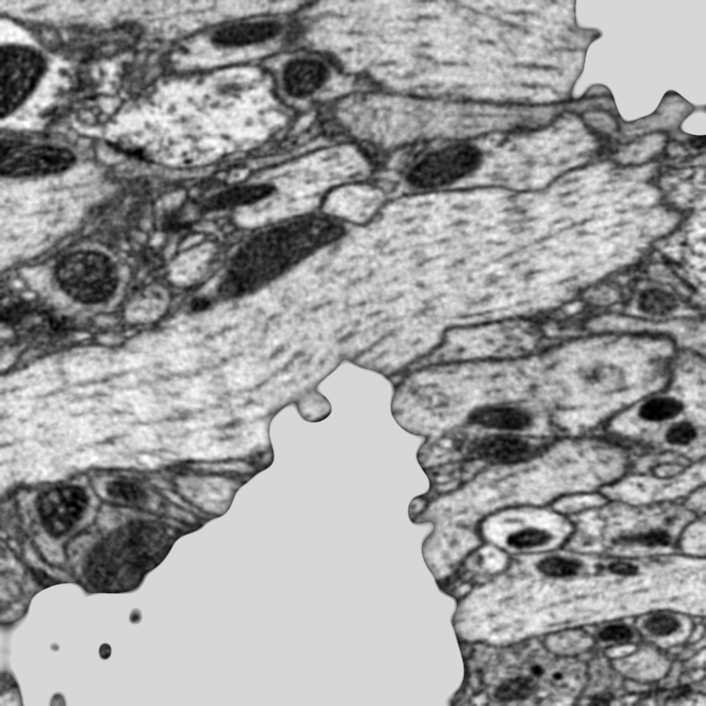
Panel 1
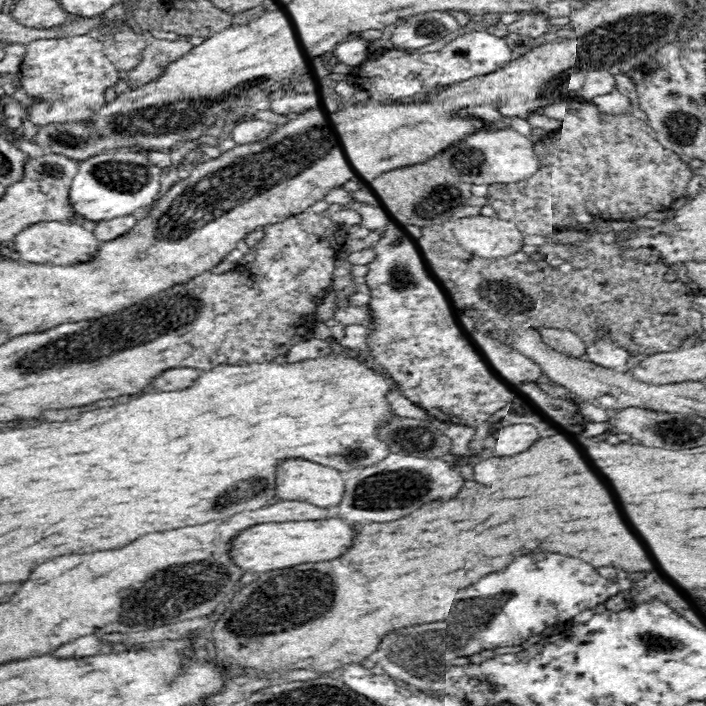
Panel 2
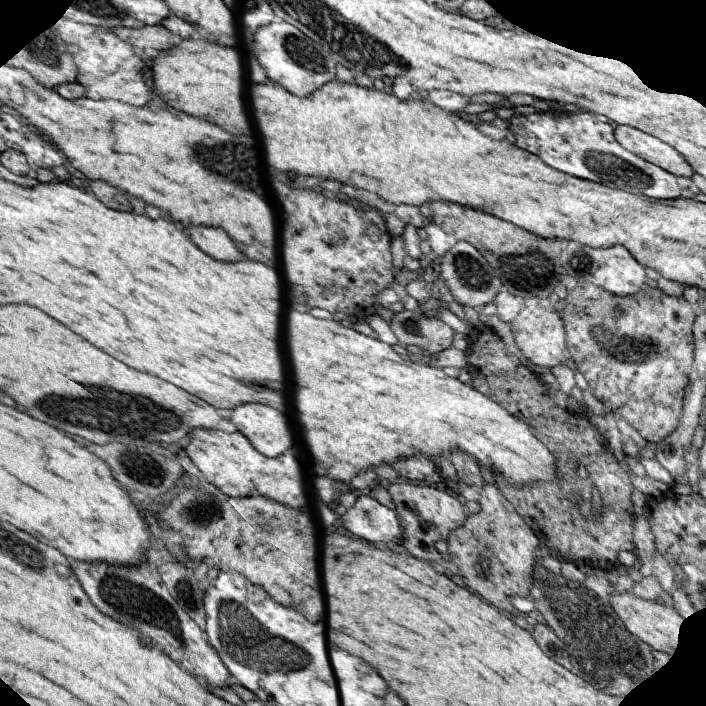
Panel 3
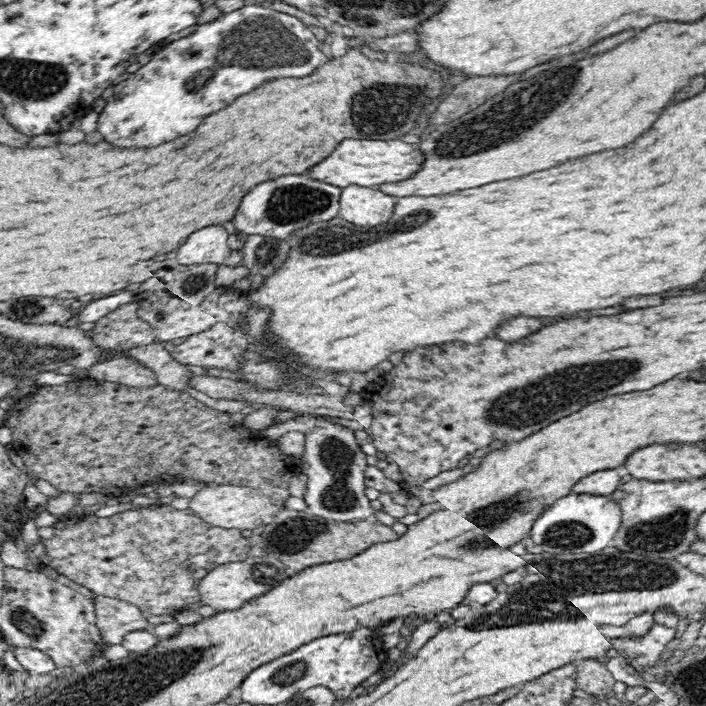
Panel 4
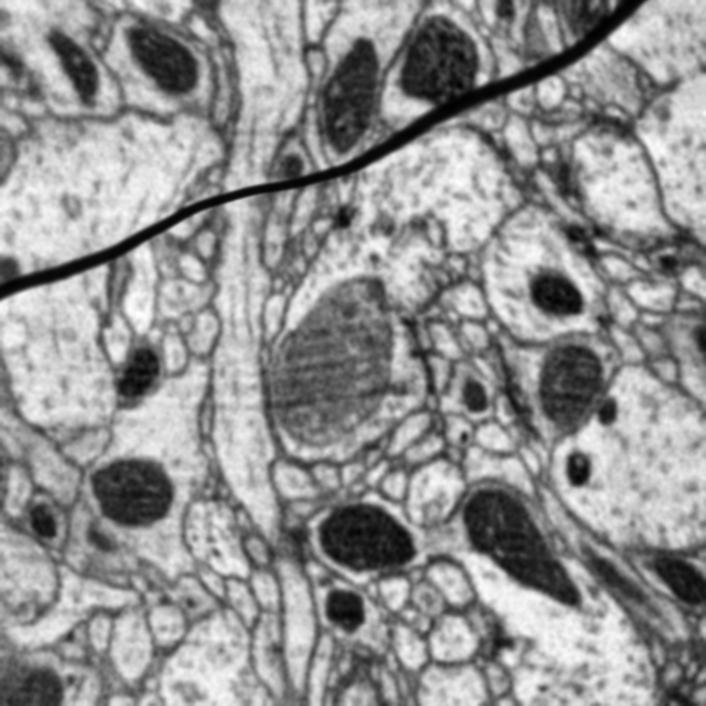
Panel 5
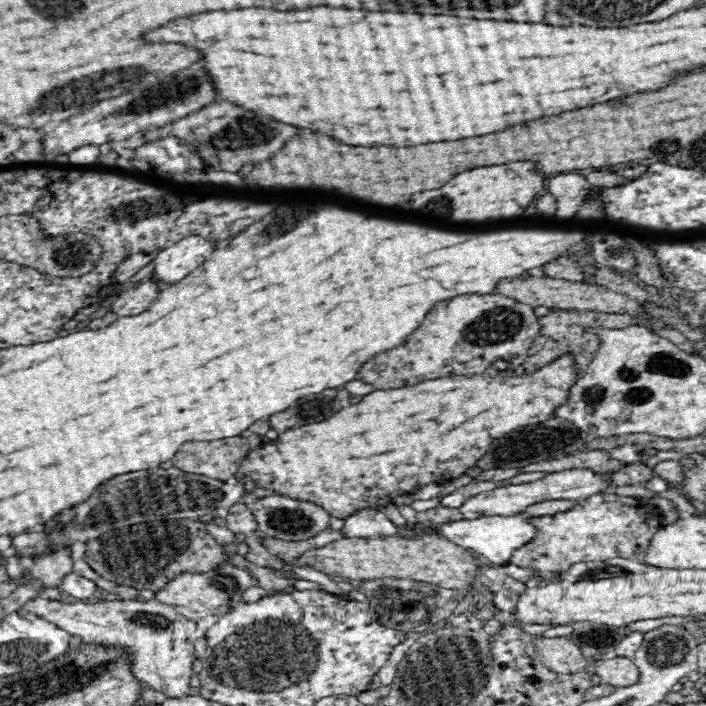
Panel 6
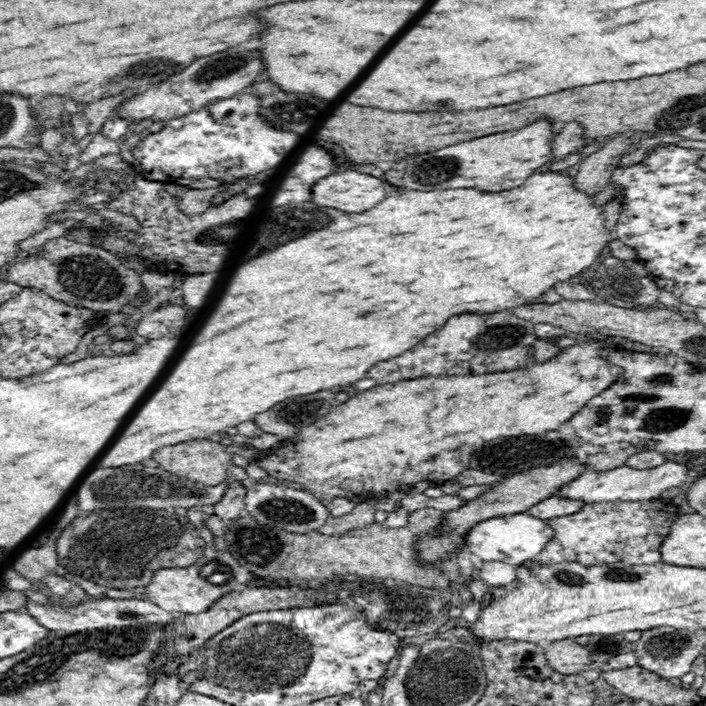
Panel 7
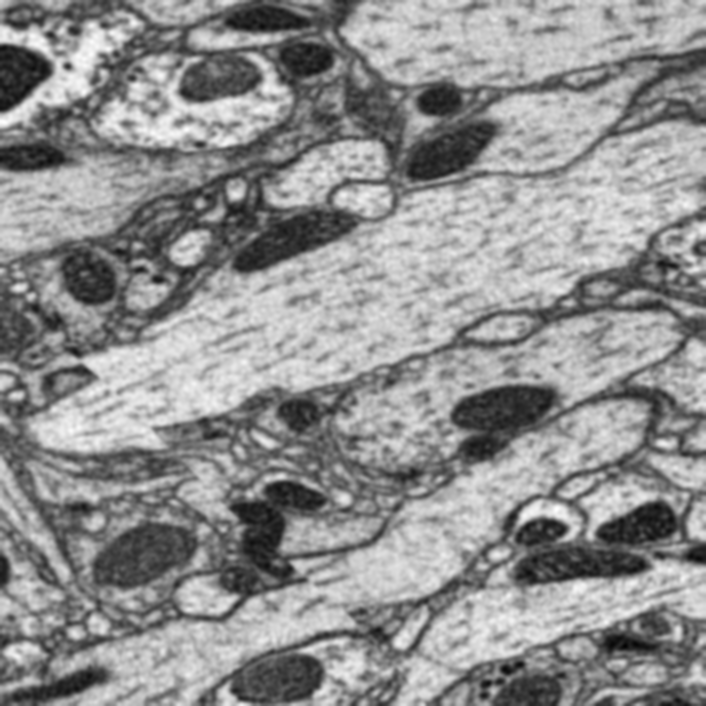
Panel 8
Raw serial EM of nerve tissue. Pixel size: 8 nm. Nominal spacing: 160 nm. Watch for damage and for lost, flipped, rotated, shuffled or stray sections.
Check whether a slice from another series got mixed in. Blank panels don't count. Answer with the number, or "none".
5

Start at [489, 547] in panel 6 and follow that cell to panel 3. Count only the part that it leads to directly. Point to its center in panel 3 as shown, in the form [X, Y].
[293, 57]

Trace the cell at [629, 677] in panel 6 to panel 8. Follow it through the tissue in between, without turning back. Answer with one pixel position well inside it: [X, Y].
[641, 675]

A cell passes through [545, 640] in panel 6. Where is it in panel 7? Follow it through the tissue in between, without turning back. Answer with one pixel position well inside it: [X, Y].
[565, 657]

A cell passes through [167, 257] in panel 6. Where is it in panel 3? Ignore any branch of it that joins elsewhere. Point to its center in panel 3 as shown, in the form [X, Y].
[372, 520]

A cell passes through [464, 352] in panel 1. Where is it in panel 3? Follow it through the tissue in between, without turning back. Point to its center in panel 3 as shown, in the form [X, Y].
[215, 242]

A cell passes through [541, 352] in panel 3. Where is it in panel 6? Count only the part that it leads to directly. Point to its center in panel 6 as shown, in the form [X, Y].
[219, 460]

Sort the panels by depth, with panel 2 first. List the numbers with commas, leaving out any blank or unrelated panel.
2, 4, 3, 8, 1, 7, 6

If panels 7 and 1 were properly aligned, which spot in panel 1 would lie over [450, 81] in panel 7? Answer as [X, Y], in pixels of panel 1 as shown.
[468, 80]

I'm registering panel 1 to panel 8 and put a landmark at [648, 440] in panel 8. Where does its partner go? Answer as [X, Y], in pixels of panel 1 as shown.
[665, 463]

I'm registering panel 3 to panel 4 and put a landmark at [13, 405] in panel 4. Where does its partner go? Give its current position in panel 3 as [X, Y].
[606, 567]

